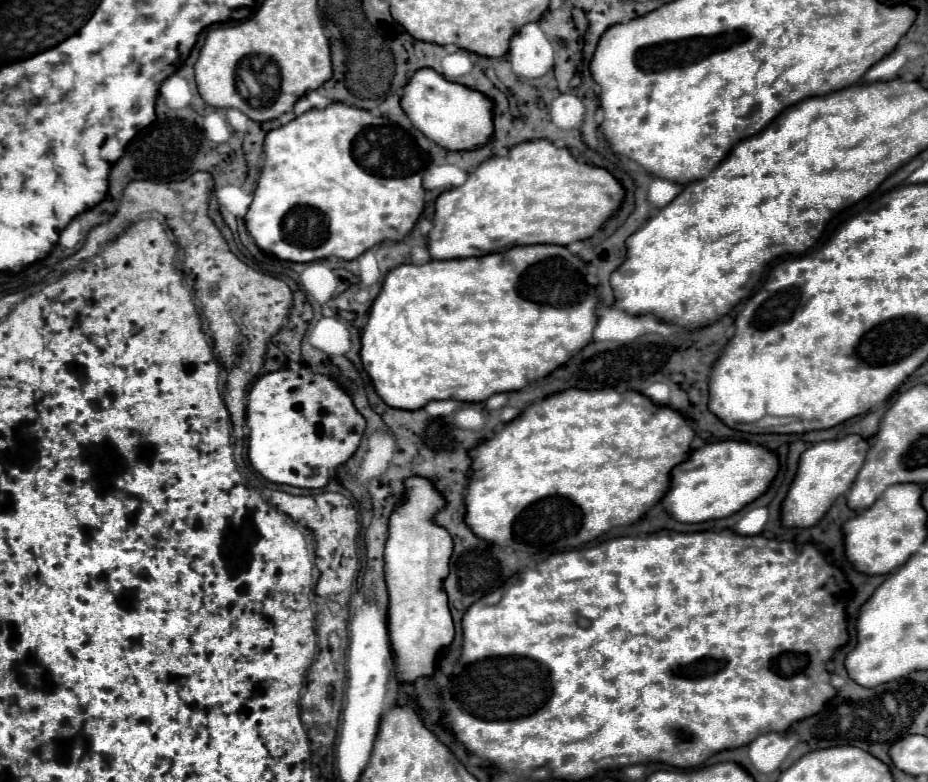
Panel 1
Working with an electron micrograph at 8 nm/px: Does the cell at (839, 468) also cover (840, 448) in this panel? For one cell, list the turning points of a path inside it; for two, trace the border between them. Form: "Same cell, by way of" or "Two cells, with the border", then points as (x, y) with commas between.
Same cell, by way of (843, 464)

